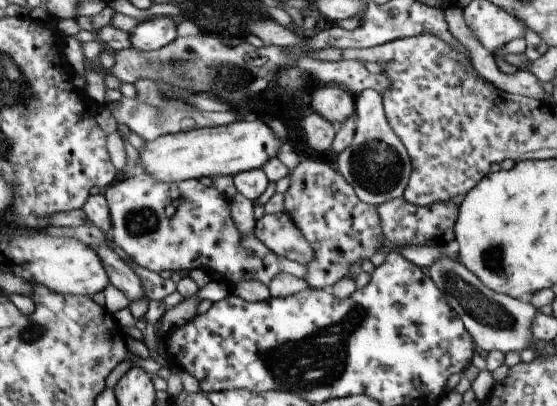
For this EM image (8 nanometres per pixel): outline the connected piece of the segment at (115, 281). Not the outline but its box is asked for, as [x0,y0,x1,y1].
[96,243,146,303]

